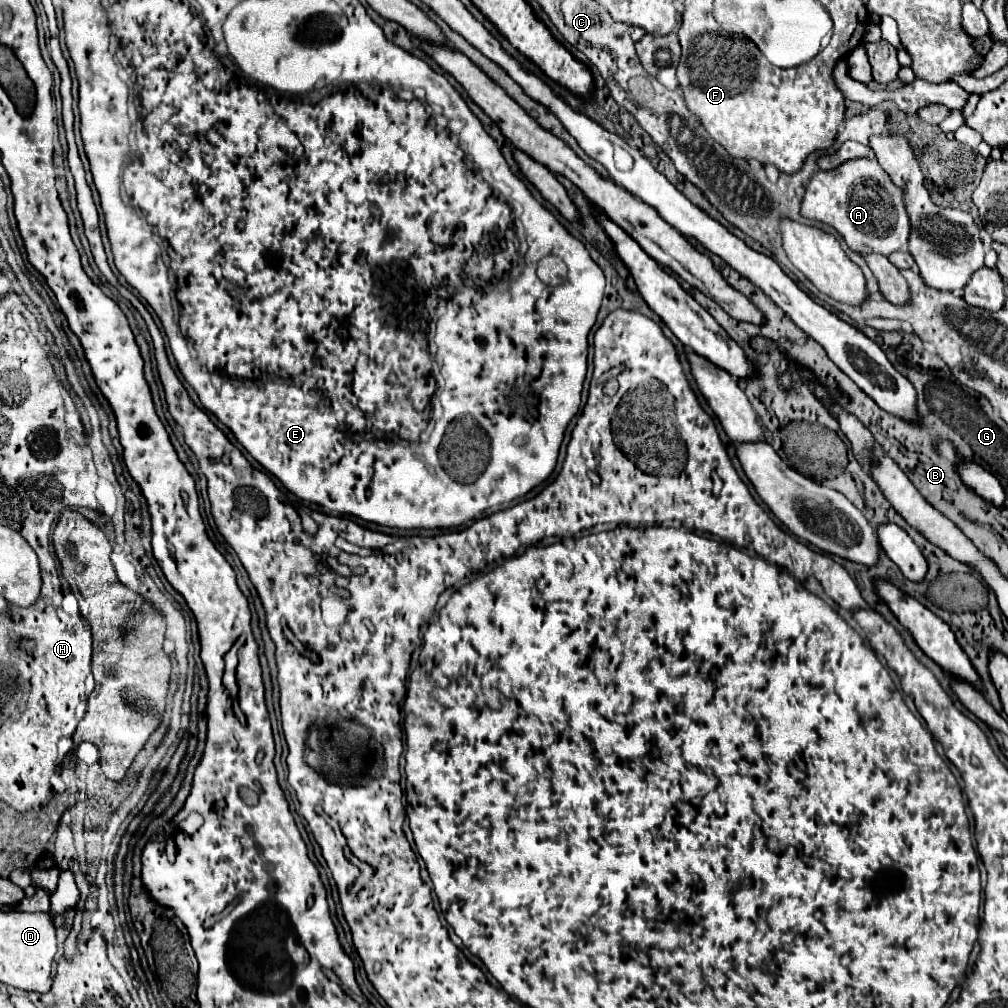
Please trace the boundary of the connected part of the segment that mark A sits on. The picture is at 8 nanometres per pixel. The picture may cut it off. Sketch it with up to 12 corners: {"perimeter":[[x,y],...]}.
{"perimeter":[[876,158],[816,172],[802,216],[862,256],[908,248],[902,190]]}

